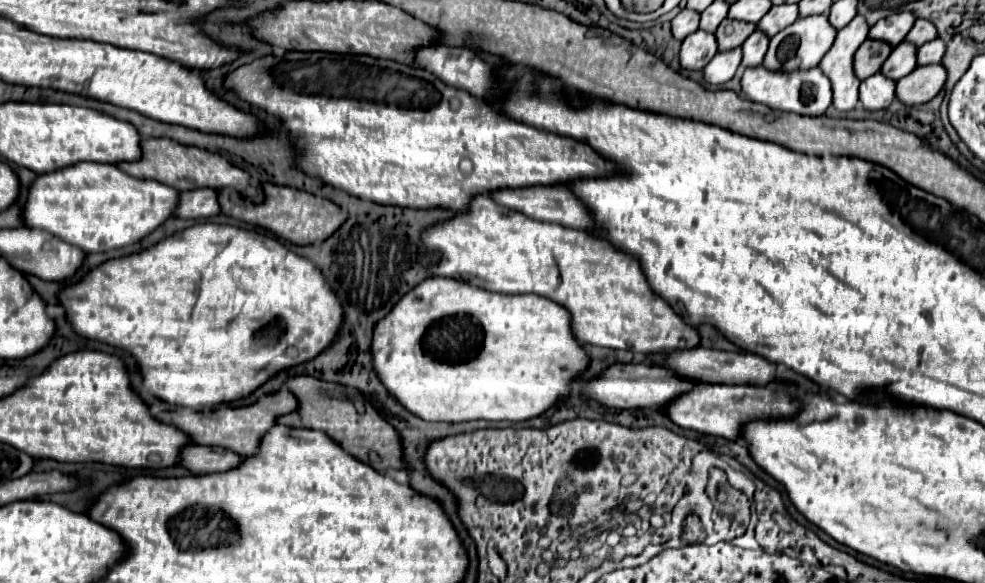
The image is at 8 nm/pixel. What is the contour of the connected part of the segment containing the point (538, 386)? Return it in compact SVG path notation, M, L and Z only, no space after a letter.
M426 278L374 326L374 372L386 390L410 412L430 422L528 420L568 396L572 376L588 366L588 354L574 340L570 316L552 300L530 294L494 294L452 278Z

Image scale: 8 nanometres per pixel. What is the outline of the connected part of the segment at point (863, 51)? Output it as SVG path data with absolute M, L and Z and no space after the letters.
M866 40L856 56L854 56L854 72L860 80L866 80L868 76L880 72L884 60L890 56L892 52L892 46L886 44L886 42L880 42L880 40Z

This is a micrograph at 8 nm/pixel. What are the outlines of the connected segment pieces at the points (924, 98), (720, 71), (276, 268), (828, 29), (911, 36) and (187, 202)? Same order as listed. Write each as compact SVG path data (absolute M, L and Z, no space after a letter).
M942 64L916 66L916 70L896 82L896 100L904 106L924 104L942 90L944 80L946 68Z
M734 48L734 50L728 50L728 52L718 52L708 62L708 66L702 70L704 80L708 84L724 84L724 82L728 82L736 74L736 70L740 66L740 60L742 60L740 48Z
M194 224L182 232L176 232L172 236L166 236L164 240L156 242L150 248L144 248L140 252L108 260L92 270L88 270L78 282L64 286L58 292L58 302L66 312L66 322L74 328L84 338L106 342L114 348L126 350L134 356L138 370L142 374L142 392L152 394L164 402L176 404L176 406L186 406L186 408L212 408L220 402L232 402L238 400L252 390L256 390L260 384L264 384L272 374L278 370L302 364L306 360L312 360L318 352L322 352L330 340L334 340L334 334L338 332L340 320L342 320L342 308L326 280L322 278L320 270L306 258L296 256L294 252L286 250L278 240L268 238L264 234L258 234L254 230L242 230L238 226L228 226L228 224Z
M826 14L798 18L794 24L790 24L782 32L778 32L774 38L770 38L770 48L764 56L762 66L768 68L768 70L776 70L776 72L810 70L810 68L818 66L822 56L830 50L830 46L834 42L834 36L836 36L836 30L830 26Z
M918 18L904 40L910 40L914 46L922 46L922 44L934 40L934 38L936 38L936 26L932 22L928 22L928 20Z
M196 188L196 190L186 190L178 194L178 204L174 214L178 218L210 218L218 214L218 200L216 192L210 188Z

